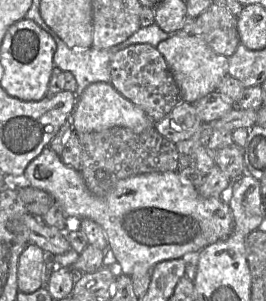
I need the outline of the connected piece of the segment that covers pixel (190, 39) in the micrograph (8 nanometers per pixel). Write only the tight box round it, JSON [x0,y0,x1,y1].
[156,33,228,103]

